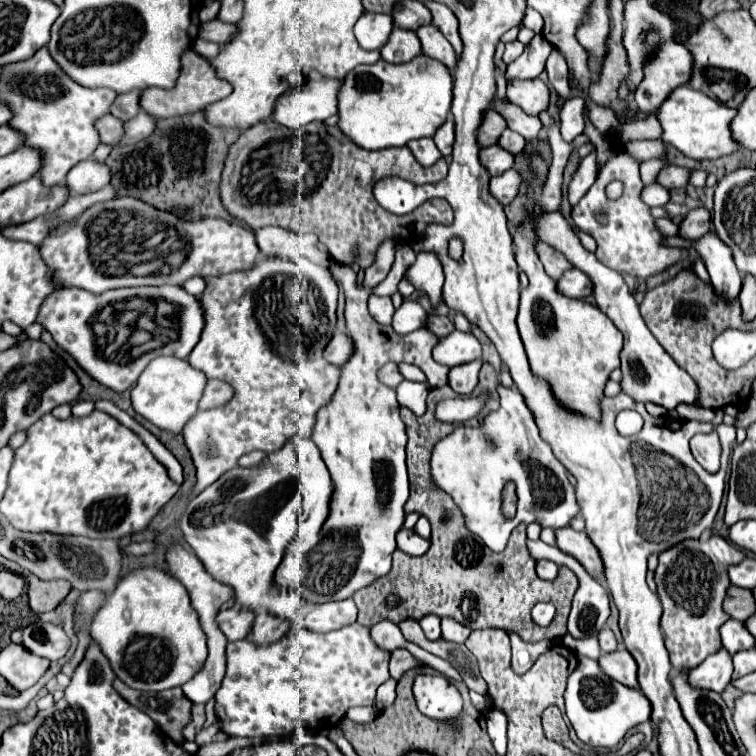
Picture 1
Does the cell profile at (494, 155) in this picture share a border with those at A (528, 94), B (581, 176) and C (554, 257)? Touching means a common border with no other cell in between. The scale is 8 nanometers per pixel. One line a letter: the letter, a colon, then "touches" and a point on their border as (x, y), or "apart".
A: apart
B: apart
C: apart

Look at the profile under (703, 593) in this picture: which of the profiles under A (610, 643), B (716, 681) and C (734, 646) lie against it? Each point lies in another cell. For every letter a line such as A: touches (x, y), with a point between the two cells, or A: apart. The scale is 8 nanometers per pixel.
A: apart
B: touches (704, 659)
C: touches (719, 632)

